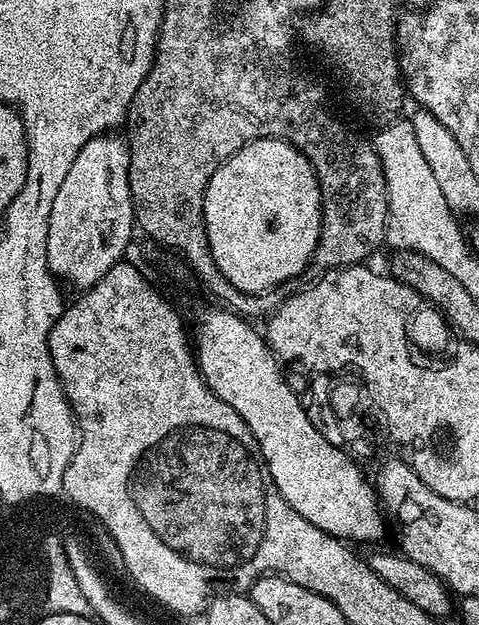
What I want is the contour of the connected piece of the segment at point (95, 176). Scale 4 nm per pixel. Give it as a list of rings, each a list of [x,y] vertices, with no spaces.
[[[123,136],[92,137],[78,159],[74,159],[54,203],[50,207],[50,223],[46,231],[46,259],[52,276],[61,282],[77,285],[87,291],[119,261],[125,260],[132,229],[137,228],[136,209],[130,195],[130,155]]]

